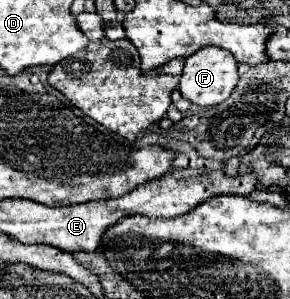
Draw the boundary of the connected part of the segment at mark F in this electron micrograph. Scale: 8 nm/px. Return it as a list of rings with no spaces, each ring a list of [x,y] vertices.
[[[202,48],[194,52],[194,56],[186,58],[178,90],[192,104],[208,108],[224,102],[232,94],[236,82],[238,82],[238,62],[234,60],[234,56],[222,48]]]

